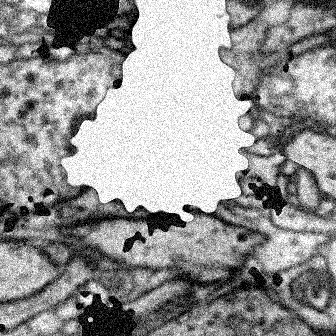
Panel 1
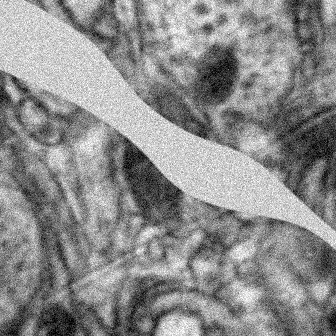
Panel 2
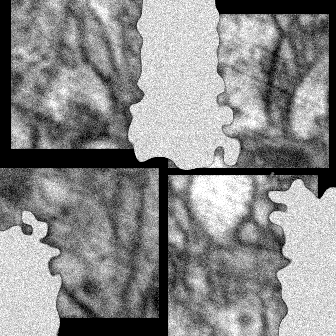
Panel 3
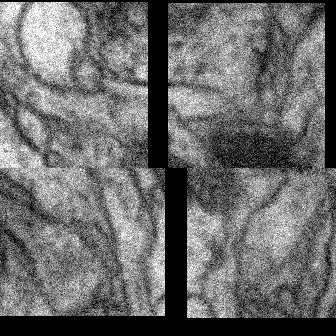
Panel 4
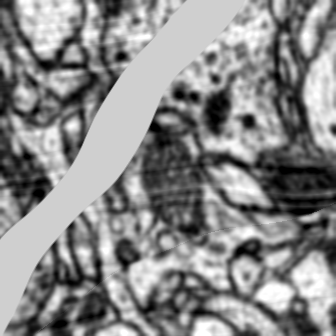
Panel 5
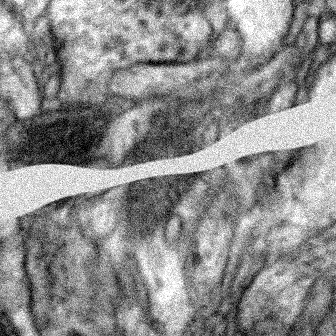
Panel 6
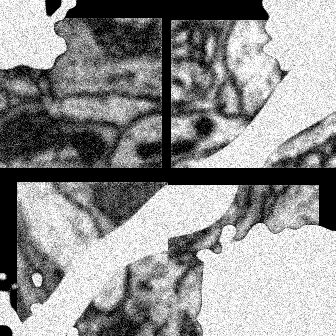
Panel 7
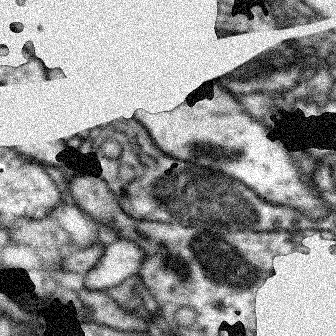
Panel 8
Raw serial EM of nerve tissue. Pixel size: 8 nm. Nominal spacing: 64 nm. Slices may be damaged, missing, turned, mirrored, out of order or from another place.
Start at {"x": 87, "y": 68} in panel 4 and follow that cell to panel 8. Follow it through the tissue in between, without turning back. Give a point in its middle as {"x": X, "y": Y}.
{"x": 322, "y": 179}

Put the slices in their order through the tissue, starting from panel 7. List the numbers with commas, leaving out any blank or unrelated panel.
7, 4, 6, 3, 5, 2, 1, 8

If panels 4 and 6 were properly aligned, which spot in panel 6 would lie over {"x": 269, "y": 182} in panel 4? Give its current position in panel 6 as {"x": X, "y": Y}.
{"x": 87, "y": 212}

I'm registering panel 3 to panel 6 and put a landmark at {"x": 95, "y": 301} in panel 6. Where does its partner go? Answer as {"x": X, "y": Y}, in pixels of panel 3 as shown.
{"x": 70, "y": 251}

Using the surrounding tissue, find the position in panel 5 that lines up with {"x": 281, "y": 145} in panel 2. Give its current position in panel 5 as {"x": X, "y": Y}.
{"x": 288, "y": 207}

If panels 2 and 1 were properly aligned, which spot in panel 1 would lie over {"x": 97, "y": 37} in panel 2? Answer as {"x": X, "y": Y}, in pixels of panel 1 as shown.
{"x": 75, "y": 257}

